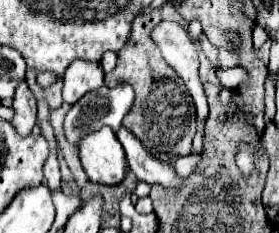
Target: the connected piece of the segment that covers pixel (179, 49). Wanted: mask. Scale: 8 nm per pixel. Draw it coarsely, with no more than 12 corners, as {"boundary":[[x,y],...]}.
{"boundary":[[173,21],[151,29],[163,59],[193,95],[207,119],[199,57],[187,29]]}

